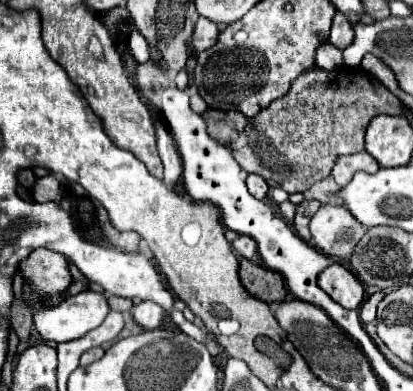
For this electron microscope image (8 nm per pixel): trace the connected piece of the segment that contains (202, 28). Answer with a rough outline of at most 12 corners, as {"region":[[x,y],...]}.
{"region":[[198,18],[192,46],[196,52],[212,48],[220,28],[208,18]]}

